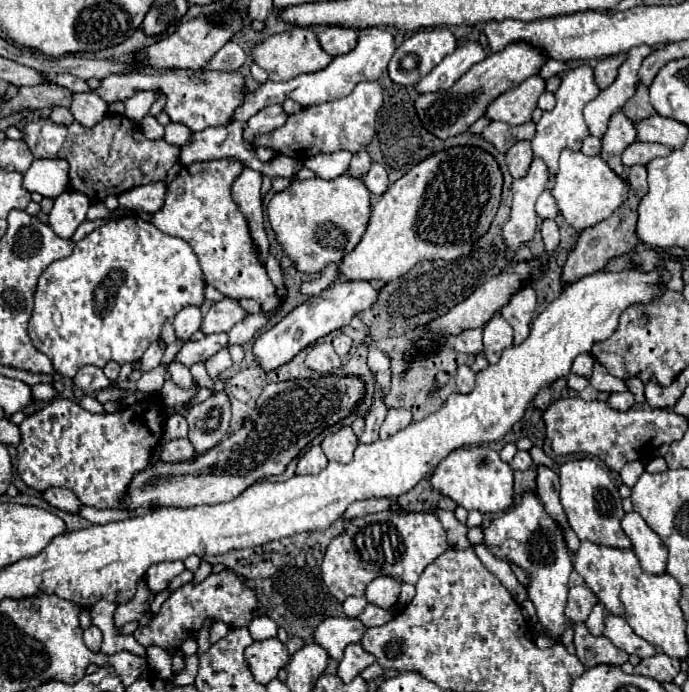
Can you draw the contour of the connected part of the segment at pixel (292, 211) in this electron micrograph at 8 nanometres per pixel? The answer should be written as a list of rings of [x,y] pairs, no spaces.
[[[344,173],[330,181],[320,179],[320,177],[294,179],[284,191],[276,193],[268,201],[266,213],[268,213],[270,227],[276,233],[276,241],[280,243],[284,255],[294,261],[296,269],[300,273],[320,273],[328,263],[342,261],[342,257],[348,255],[360,243],[372,209],[370,209],[370,193],[366,185],[360,179]]]

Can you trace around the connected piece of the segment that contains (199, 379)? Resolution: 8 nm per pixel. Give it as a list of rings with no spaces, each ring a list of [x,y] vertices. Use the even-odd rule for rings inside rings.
[[[202,363],[192,365],[192,367],[190,367],[190,373],[192,373],[192,377],[194,377],[194,381],[196,381],[198,385],[206,385],[208,389],[214,387],[214,379],[208,377],[208,373],[206,373],[206,369],[204,369]]]

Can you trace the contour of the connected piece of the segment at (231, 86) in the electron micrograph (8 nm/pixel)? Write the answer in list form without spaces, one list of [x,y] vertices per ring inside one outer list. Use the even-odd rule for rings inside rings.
[[[160,71],[160,73],[130,73],[130,75],[110,75],[104,77],[96,89],[96,95],[100,95],[106,103],[114,101],[126,101],[138,91],[144,89],[158,89],[162,91],[166,99],[164,111],[170,115],[172,121],[184,123],[192,131],[202,131],[212,125],[226,125],[236,107],[242,105],[244,99],[244,79],[236,73],[222,73],[222,71]]]

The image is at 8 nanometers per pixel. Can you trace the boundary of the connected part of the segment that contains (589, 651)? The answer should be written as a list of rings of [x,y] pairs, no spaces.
[[[574,623],[574,645],[578,659],[586,665],[624,665],[628,653],[614,647],[608,637],[594,637],[584,623]]]

